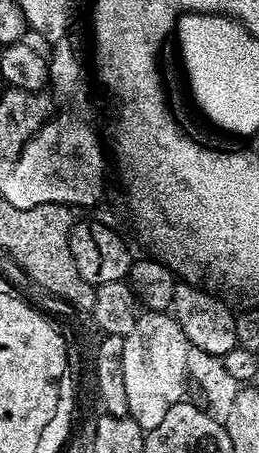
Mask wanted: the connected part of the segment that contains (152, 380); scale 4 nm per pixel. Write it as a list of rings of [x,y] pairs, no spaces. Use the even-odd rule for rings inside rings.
[[[142,312],[135,323],[135,331],[124,337],[123,387],[127,387],[129,416],[146,431],[159,427],[167,419],[170,405],[186,396],[185,384],[190,384],[187,369],[189,340],[183,335],[177,318],[168,312]]]

